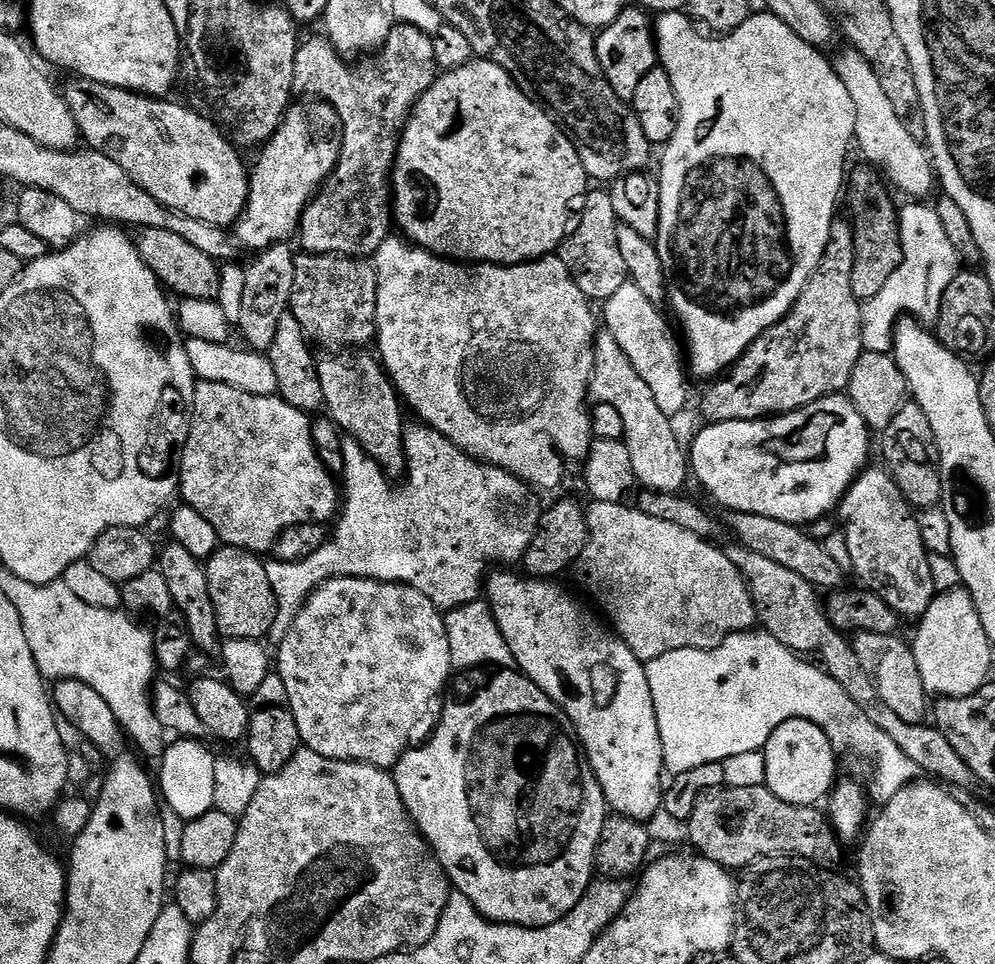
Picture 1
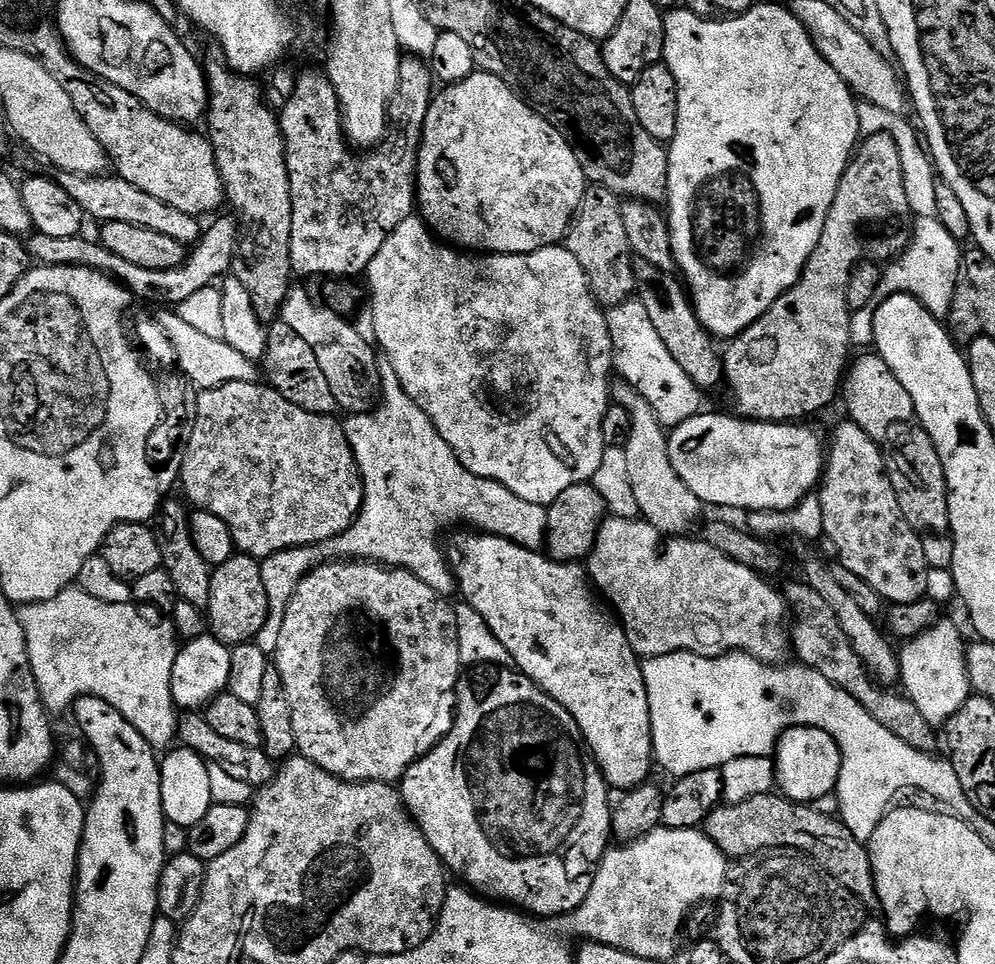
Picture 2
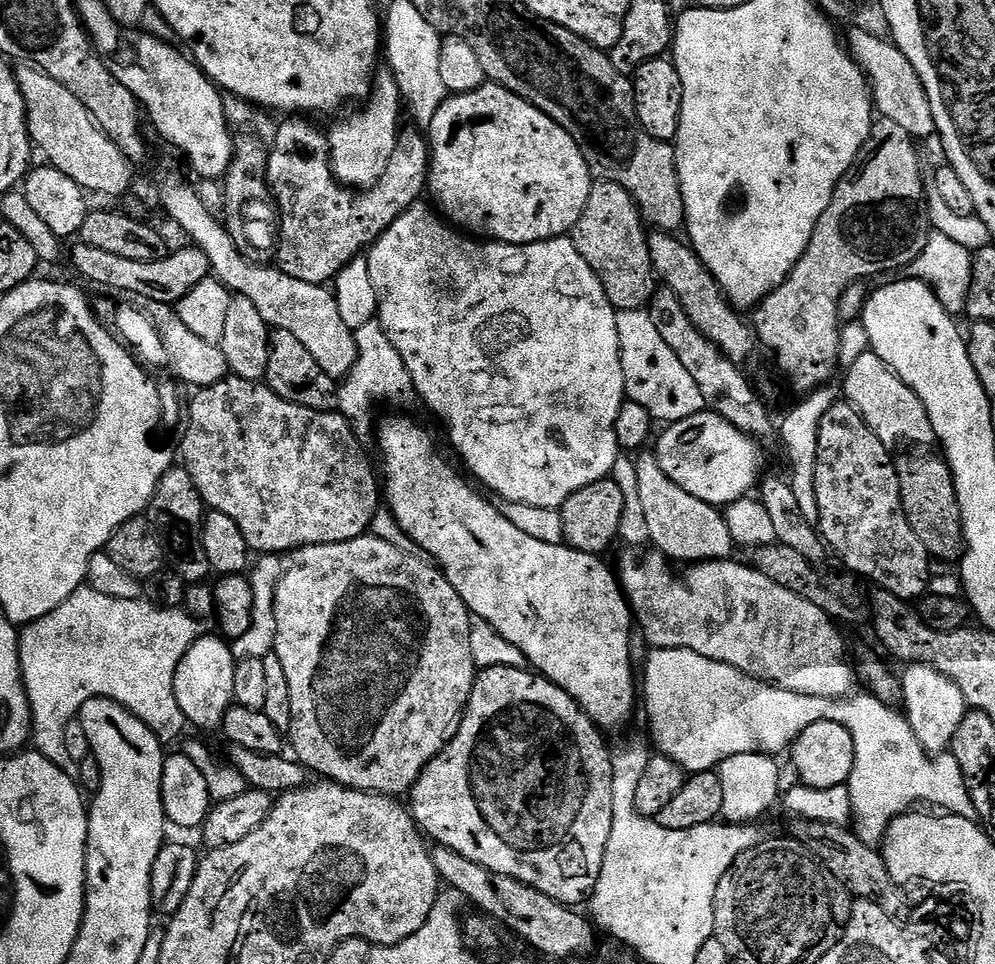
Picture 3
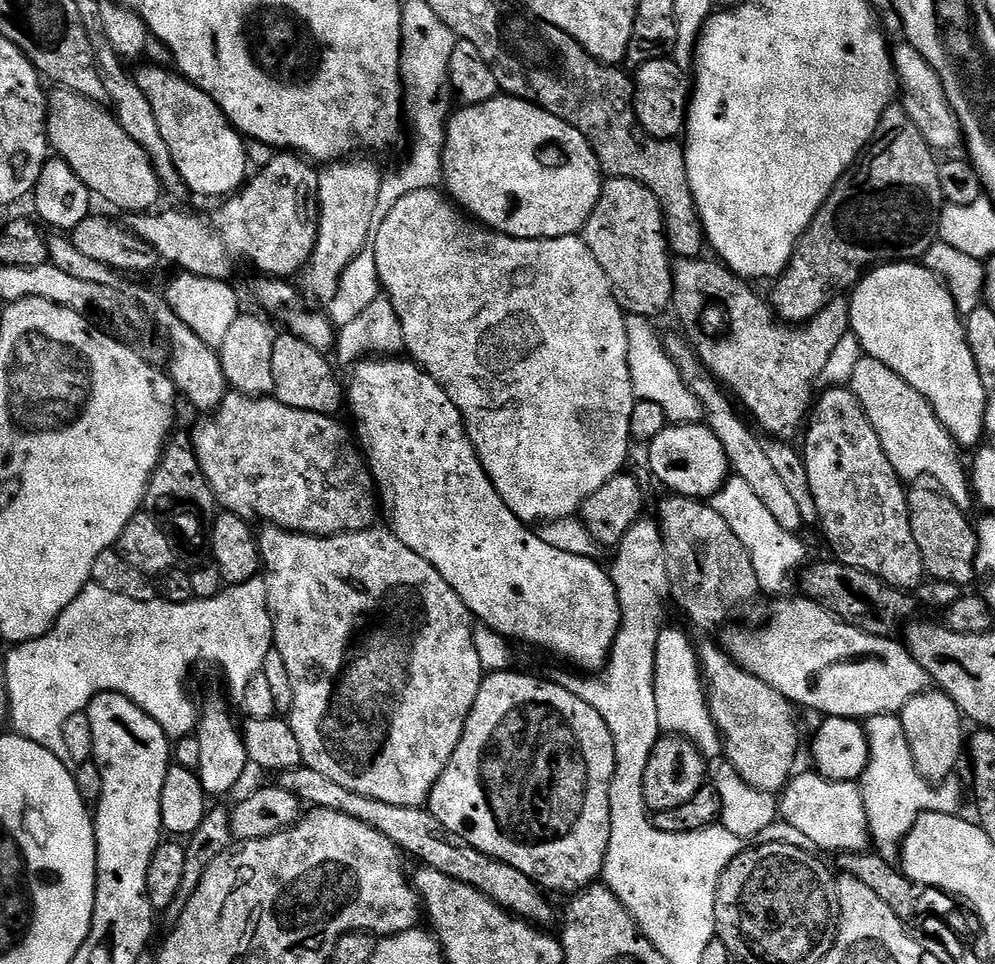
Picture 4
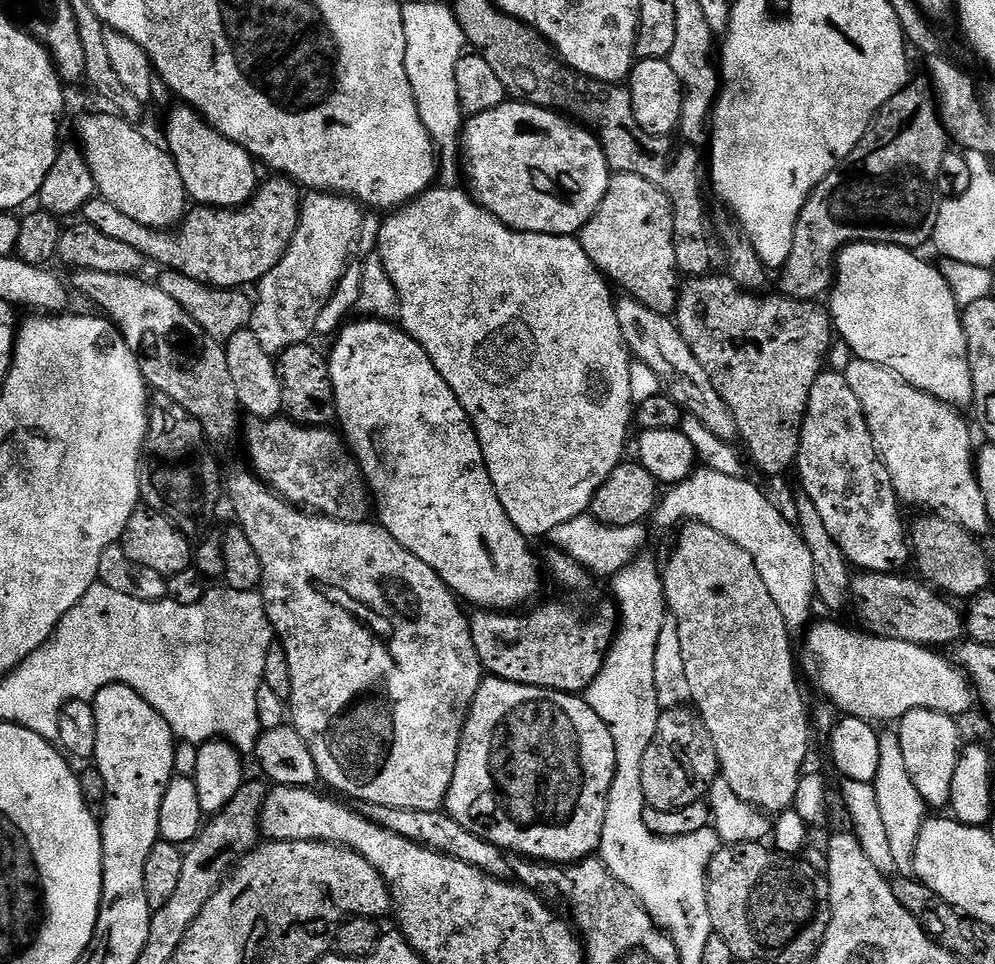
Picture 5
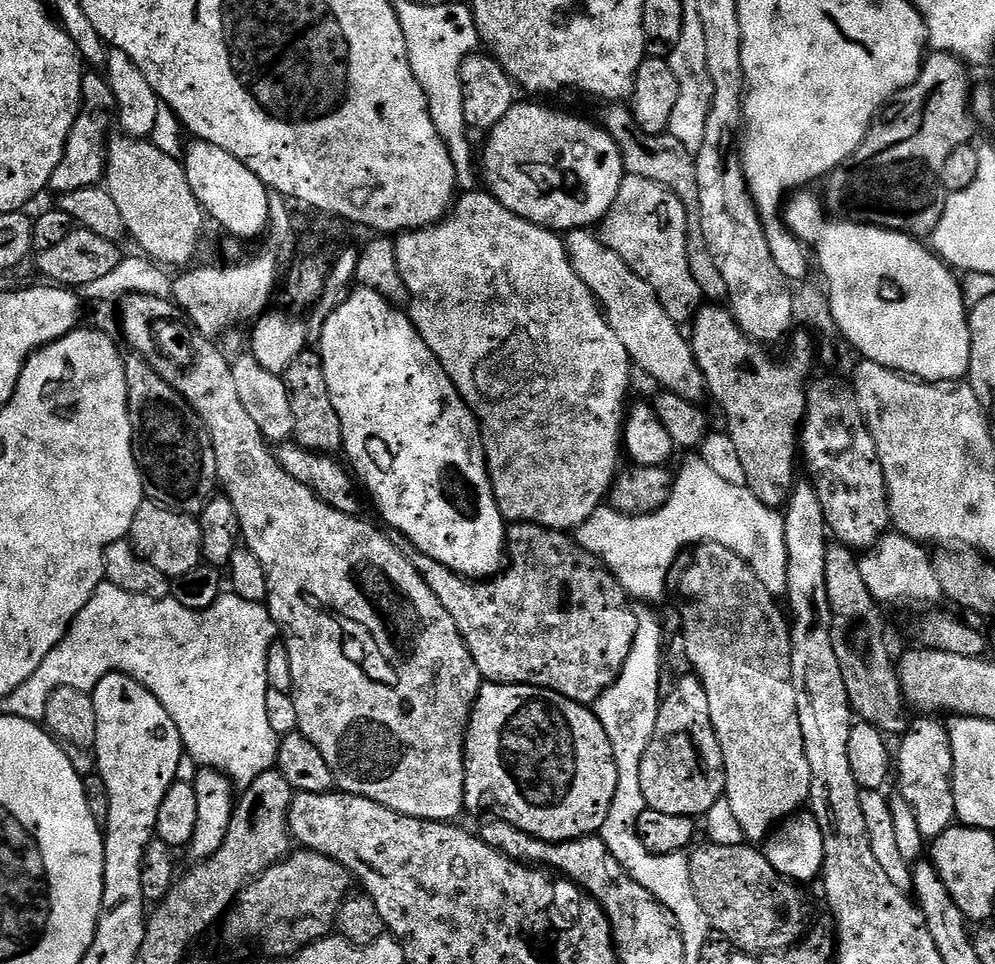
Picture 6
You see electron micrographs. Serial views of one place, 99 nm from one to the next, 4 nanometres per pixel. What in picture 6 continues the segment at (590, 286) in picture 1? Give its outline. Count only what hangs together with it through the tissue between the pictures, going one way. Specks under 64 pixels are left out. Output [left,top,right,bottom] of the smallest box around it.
[598,175,702,325]

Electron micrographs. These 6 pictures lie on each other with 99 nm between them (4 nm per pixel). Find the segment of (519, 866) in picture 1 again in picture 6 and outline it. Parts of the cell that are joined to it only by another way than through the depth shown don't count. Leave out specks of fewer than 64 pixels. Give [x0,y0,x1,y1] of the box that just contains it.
[464,683,618,844]

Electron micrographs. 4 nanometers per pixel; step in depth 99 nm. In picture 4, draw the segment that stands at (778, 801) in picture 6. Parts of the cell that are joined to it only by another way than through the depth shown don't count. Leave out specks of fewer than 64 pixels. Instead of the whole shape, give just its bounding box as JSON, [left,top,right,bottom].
[658,495,800,794]

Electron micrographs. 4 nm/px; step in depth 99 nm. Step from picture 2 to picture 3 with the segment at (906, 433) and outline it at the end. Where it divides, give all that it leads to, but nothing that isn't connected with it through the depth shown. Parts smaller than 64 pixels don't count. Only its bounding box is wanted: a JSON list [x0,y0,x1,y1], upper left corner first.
[896,455,964,561]

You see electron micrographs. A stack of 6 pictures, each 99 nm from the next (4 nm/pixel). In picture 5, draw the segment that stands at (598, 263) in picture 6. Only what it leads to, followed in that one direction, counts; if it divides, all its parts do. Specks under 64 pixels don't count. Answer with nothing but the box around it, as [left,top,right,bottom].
[616,299,738,441]

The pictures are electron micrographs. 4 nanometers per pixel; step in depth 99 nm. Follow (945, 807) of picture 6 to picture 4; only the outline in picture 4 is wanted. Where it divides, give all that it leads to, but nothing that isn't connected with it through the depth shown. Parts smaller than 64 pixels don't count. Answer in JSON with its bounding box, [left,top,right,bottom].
[898,690,966,782]

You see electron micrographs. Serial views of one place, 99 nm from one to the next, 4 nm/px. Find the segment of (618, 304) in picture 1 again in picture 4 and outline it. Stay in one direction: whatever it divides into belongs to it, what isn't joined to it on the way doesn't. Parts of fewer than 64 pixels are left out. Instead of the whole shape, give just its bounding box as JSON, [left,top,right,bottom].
[627,315,704,424]

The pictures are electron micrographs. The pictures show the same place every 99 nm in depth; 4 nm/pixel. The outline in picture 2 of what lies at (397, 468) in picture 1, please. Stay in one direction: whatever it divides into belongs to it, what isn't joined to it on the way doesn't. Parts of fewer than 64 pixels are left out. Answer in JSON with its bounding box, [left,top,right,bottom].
[279,286,380,413]

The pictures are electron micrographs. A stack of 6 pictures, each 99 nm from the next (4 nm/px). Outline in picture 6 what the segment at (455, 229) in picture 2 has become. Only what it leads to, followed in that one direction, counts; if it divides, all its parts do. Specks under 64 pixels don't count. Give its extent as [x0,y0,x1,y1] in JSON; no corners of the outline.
[482,102,626,234]

